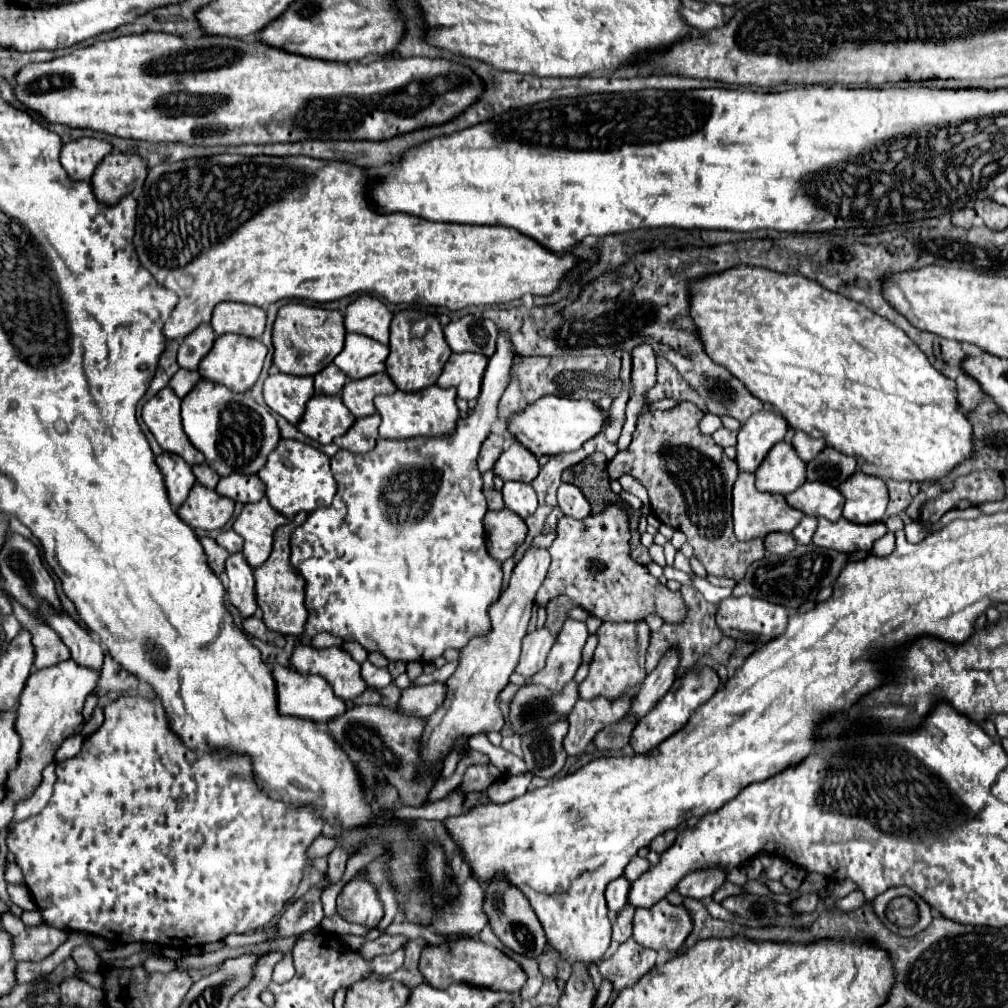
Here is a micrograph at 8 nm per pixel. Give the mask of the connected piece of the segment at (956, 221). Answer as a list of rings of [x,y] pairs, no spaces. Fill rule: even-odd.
[[[961,208],[951,216],[953,226],[959,226],[959,228],[971,228],[973,220],[975,220],[975,212],[971,208]]]

